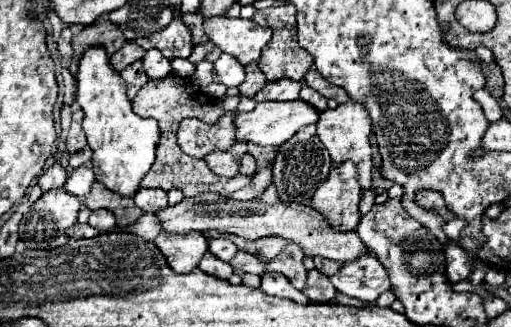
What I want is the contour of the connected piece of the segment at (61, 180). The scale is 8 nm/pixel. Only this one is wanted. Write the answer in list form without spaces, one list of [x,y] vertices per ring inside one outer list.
[[[55,162],[51,168],[47,168],[39,176],[37,184],[41,186],[43,192],[47,192],[47,190],[53,190],[53,188],[61,188],[65,184],[65,180],[67,180],[67,170],[59,162]]]

